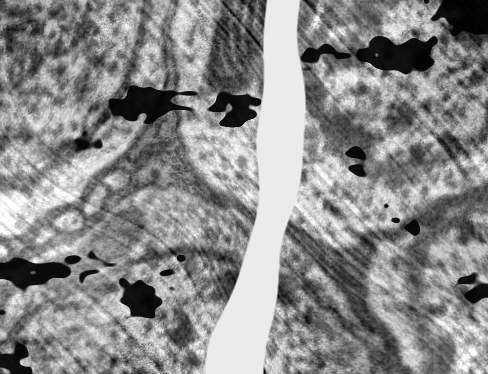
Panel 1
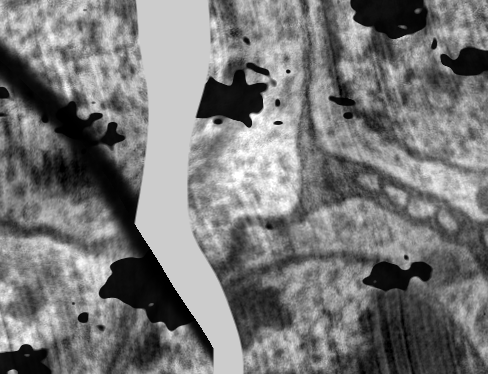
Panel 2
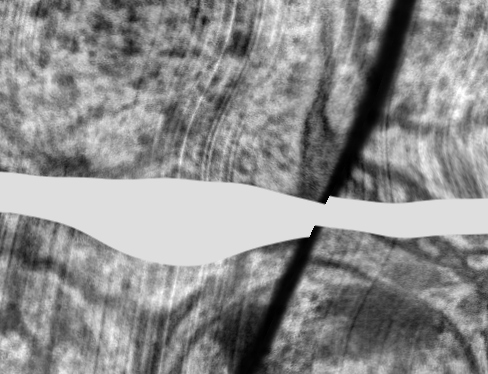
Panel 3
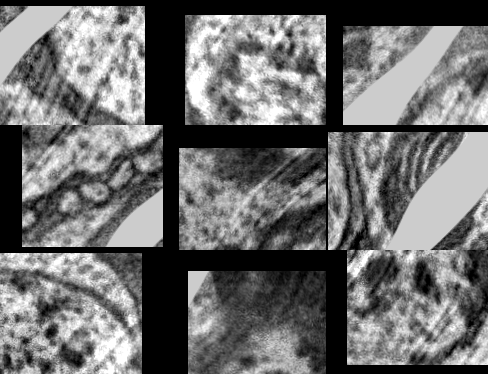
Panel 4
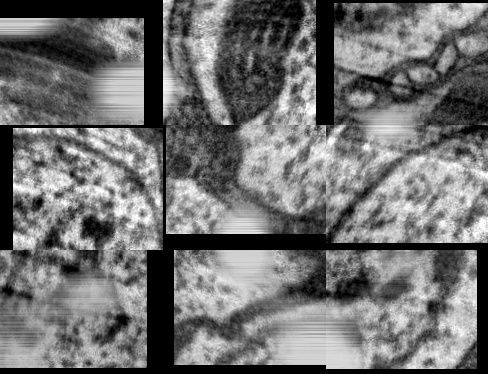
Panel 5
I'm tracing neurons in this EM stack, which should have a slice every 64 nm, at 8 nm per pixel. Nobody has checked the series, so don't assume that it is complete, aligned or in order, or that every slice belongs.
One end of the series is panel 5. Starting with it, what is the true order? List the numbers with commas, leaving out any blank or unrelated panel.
5, 4, 1, 3, 2

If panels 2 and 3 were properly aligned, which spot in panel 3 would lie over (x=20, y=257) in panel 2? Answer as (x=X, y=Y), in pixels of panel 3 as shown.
(x=30, y=296)

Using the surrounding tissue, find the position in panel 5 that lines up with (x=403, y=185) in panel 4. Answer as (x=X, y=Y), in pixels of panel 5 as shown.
(x=241, y=70)

